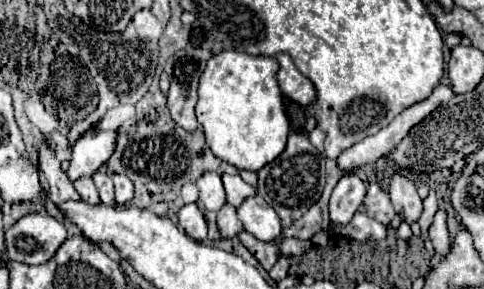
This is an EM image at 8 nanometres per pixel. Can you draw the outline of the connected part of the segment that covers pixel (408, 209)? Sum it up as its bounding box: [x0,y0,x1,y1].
[388,173,422,223]

